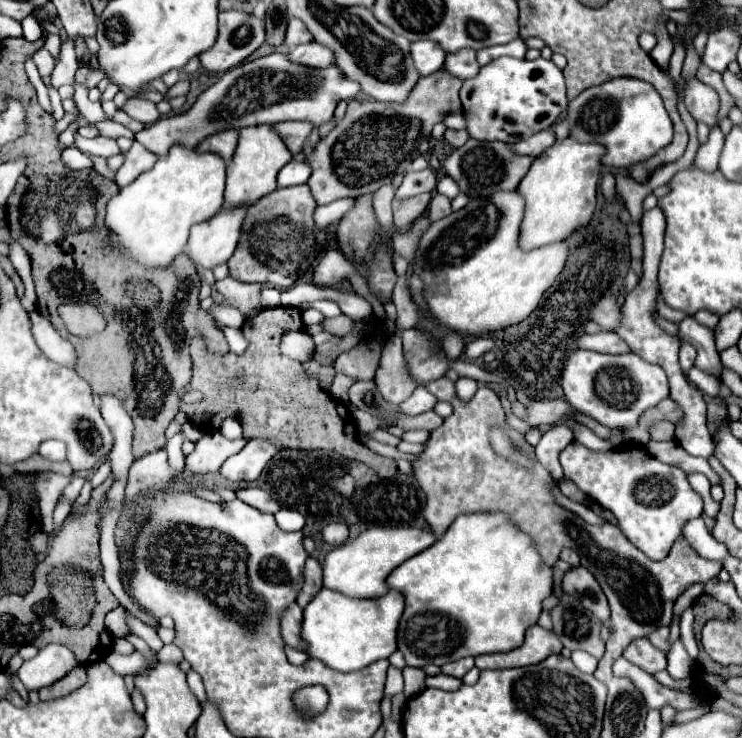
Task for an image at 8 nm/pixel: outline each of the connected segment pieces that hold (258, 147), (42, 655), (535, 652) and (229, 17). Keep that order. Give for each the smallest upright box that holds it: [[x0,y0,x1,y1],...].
[[225,125,293,207],[17,645,79,691],[475,625,563,669],[199,11,265,73]]

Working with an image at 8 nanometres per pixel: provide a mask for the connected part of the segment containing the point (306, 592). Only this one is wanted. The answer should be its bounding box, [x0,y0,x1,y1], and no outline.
[297,557,323,607]

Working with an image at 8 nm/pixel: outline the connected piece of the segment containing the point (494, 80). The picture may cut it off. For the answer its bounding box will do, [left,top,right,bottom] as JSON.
[461,57,567,143]

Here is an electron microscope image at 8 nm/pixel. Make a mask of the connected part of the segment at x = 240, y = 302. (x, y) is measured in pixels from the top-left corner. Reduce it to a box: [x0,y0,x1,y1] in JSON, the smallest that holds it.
[213,279,262,317]

